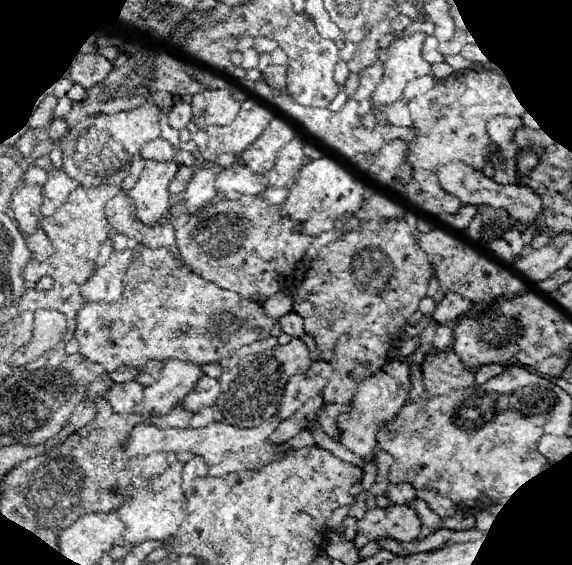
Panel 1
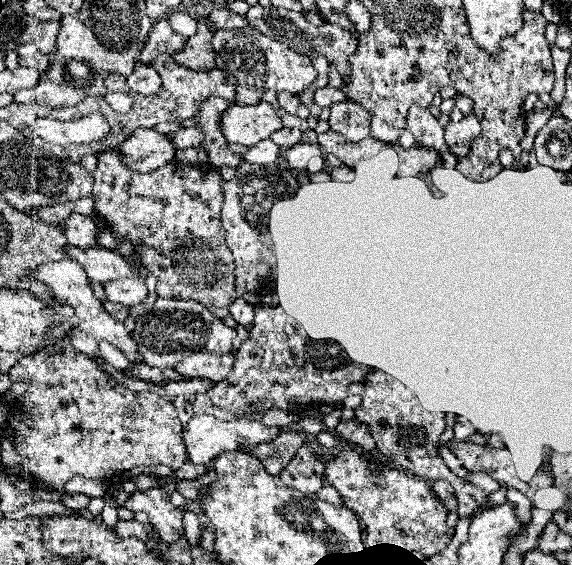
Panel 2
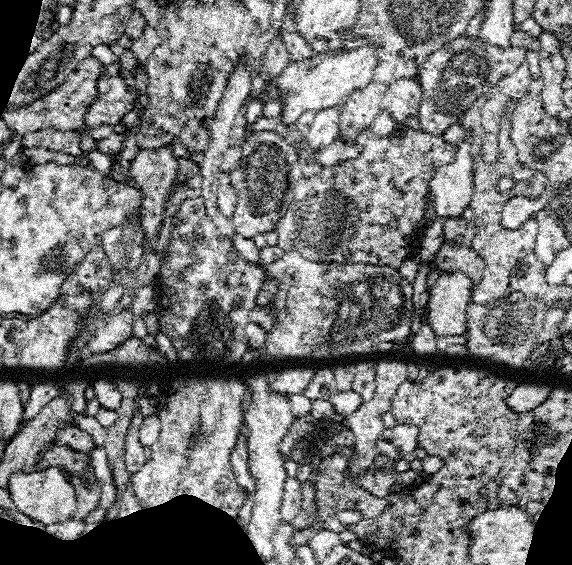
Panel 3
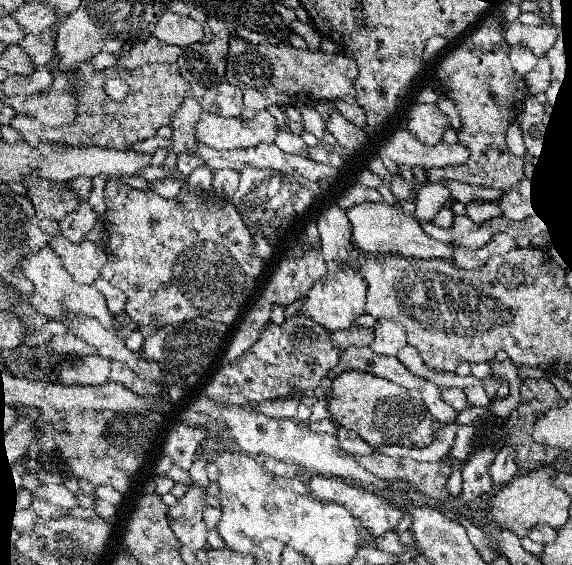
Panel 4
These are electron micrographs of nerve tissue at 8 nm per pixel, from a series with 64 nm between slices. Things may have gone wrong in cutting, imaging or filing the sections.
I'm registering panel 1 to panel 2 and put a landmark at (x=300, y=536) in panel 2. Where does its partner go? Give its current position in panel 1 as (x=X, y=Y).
(x=497, y=422)

